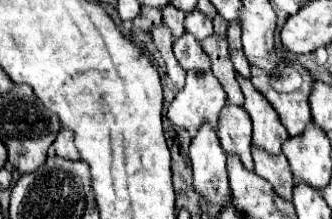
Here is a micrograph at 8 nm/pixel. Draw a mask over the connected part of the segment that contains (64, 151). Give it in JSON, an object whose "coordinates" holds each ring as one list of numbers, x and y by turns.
{"coordinates":[[61,130,53,142,53,150,55,150,55,156,61,156,61,158,67,158,67,160,79,160,79,152,73,144,73,134,69,130]]}

